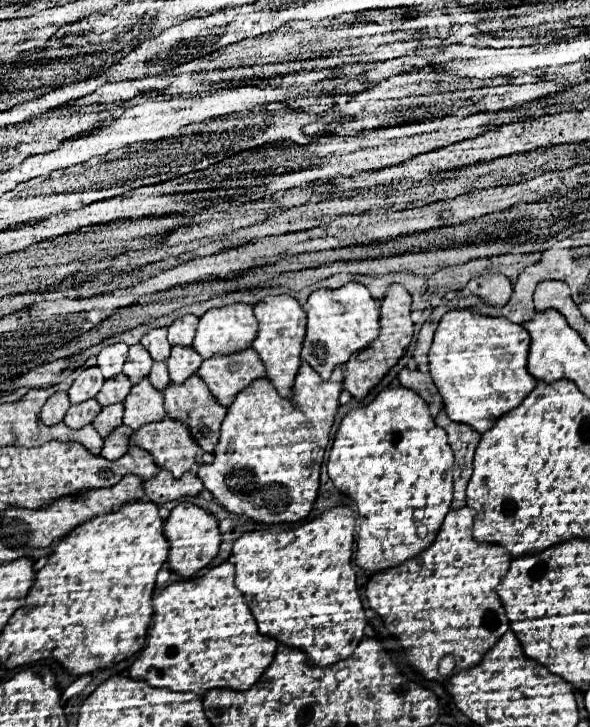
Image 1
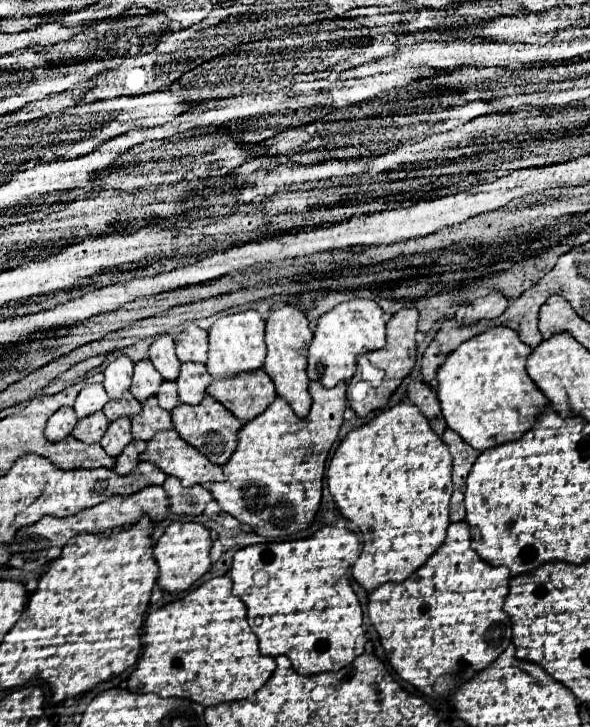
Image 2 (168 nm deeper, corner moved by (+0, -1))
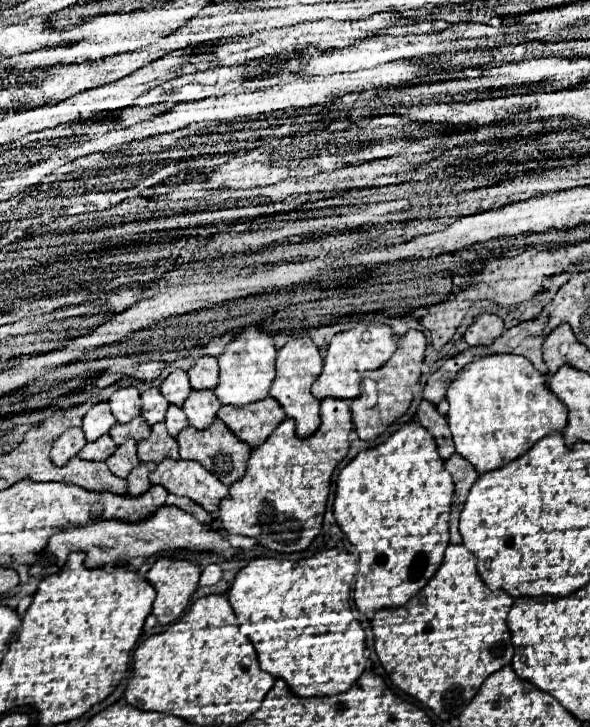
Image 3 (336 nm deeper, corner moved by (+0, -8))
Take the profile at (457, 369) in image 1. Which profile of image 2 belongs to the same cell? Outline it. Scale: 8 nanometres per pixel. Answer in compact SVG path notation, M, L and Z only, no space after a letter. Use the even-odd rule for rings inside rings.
M488 329L460 345L438 369L438 399L452 431L476 451L486 451L520 439L532 429L536 417L550 405L548 397L526 373L526 359L532 353L512 329Z

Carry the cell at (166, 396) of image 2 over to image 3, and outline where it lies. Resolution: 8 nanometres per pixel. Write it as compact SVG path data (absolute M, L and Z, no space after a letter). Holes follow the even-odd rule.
M170 404L168 412L166 412L166 428L170 436L176 436L184 426L188 424L182 408L176 408L176 404Z

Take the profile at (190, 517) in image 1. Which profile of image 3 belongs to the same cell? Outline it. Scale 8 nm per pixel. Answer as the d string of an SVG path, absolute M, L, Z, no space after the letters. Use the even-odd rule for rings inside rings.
M174 554L160 556L146 572L148 582L156 588L154 616L160 624L170 624L186 610L192 594L198 588L200 564L188 558L176 558Z

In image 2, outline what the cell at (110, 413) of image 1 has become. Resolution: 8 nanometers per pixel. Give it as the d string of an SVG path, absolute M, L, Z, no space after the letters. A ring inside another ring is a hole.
M120 417L120 421L110 423L108 433L100 441L102 449L110 457L118 457L128 443L132 443L132 433L130 433L130 419L126 419L126 417Z

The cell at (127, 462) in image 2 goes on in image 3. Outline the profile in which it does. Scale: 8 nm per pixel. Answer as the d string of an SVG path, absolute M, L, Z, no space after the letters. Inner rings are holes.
M140 462L136 468L132 468L132 472L126 478L130 496L138 496L138 494L142 494L142 492L146 492L150 488L148 474L152 470L154 470L154 462Z

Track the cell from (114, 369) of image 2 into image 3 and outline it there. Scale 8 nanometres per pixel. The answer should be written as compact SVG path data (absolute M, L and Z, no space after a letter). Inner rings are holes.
M120 386L114 390L112 398L108 400L112 414L116 416L118 422L128 422L136 414L140 414L140 392L136 386Z

